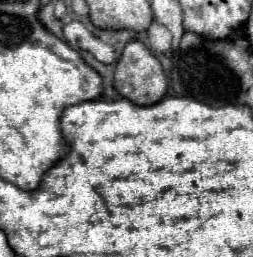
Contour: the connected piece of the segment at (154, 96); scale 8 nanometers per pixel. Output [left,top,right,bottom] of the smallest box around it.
[114,40,168,104]

